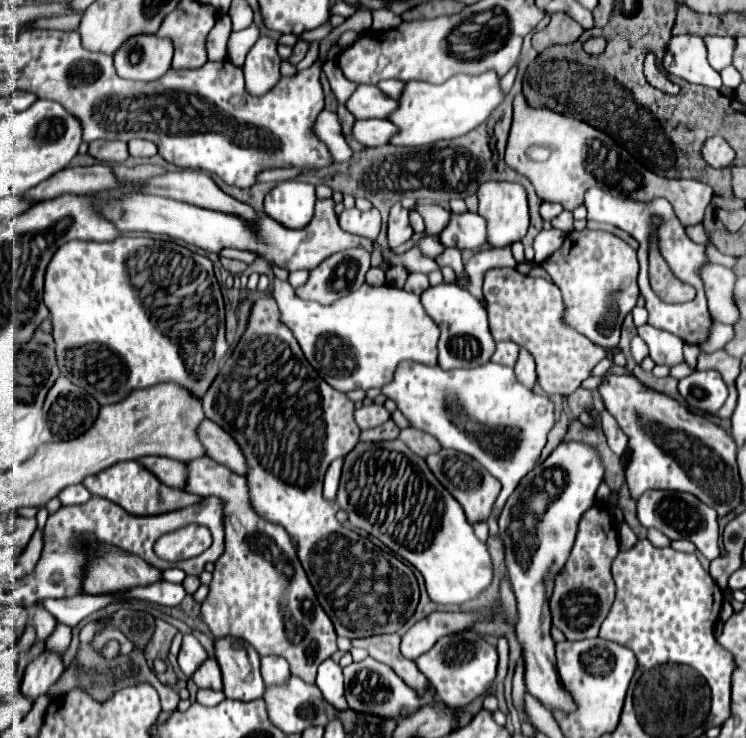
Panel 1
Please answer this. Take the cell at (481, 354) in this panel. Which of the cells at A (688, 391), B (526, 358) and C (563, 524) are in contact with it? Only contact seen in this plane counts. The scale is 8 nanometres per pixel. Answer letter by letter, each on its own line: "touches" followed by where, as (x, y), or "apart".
A: apart
B: apart
C: apart

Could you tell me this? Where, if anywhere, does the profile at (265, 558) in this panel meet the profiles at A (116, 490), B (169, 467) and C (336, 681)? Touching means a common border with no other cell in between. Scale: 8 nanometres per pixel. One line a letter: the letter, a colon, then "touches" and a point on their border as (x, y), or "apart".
A: touches (193, 493)
B: touches (188, 476)
C: touches (317, 669)

